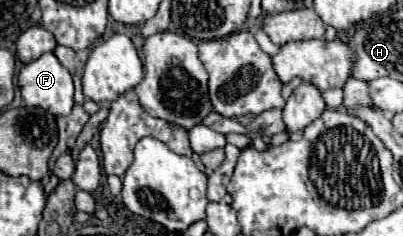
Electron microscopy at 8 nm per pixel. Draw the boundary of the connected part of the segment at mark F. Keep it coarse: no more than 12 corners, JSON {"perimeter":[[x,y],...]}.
{"perimeter":[[53,53],[19,71],[25,103],[73,109],[73,79]]}

